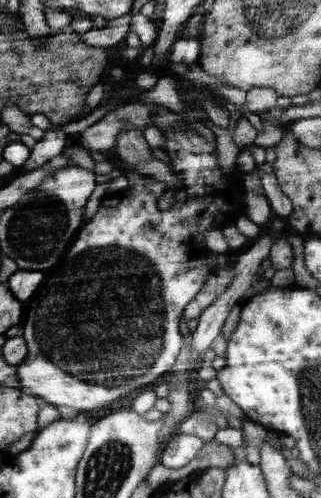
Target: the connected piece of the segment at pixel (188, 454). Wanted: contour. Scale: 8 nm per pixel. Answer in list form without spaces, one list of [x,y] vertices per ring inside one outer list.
[[[174,434],[167,446],[159,452],[159,464],[168,468],[182,468],[196,458],[199,450],[207,442],[198,435]]]

